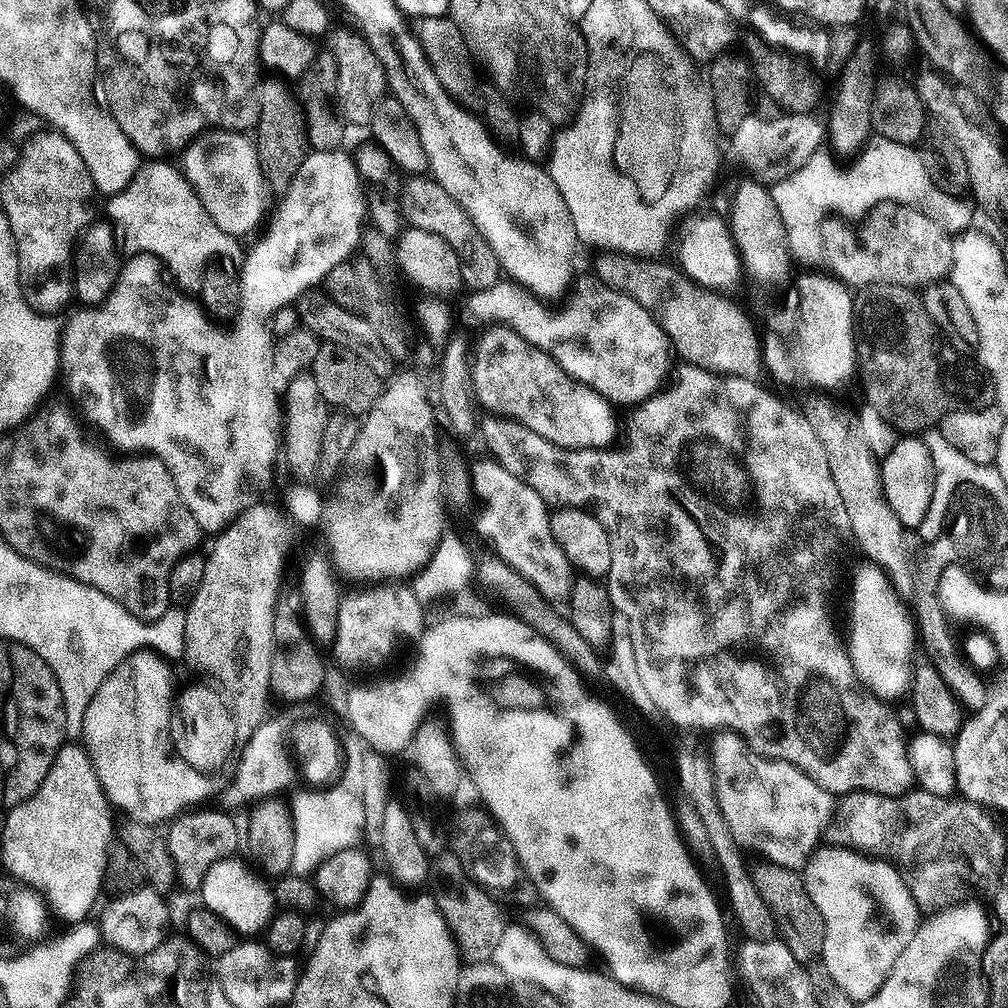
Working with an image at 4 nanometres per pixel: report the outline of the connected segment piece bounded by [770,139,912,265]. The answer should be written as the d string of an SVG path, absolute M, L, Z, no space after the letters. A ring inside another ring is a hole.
M869 139L845 172L832 161L833 157L827 151L815 152L801 168L771 185L774 206L778 206L778 214L782 214L782 226L786 226L788 251L797 265L812 264L821 259L820 228L831 212L836 218L848 222L859 221L874 206L891 200L893 196L900 196L900 192L908 192L908 184L912 184L912 172L908 172L912 164L908 164L908 152L904 152L904 144L896 148L896 142L873 144Z

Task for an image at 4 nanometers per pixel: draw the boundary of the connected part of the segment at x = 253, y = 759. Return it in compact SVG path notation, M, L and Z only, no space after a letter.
M291 703L285 705L277 716L262 720L255 731L247 737L245 748L241 749L242 758L234 778L234 782L226 792L227 800L232 804L259 801L263 798L278 794L296 777L296 770L288 751L288 732L293 722L304 719L305 703Z

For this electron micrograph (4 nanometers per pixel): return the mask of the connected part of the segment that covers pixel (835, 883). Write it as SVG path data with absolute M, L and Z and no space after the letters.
M823 846L817 847L815 851L813 851L811 855L807 857L807 859L809 858L809 860L808 860L808 865L806 865L804 868L804 892L805 893L803 892L803 895L806 897L806 900L807 900L806 895L808 895L808 900L810 903L812 903L812 906L810 905L811 911L813 913L815 913L814 911L816 911L817 914L820 915L820 924L822 927L824 927L824 937L822 937L820 940L820 956L822 959L824 959L824 961L822 961L822 967L825 969L825 971L828 972L830 978L833 980L833 982L837 984L837 986L839 986L843 991L845 991L846 994L848 994L852 1000L854 1000L855 1002L859 1002L861 1000L865 1000L866 998L870 998L871 996L873 996L873 994L875 994L875 992L877 992L878 989L880 989L880 987L882 986L882 982L890 974L890 970L894 966L894 962L898 958L898 954L902 952L902 950L906 946L906 942L908 942L910 938L912 937L913 933L916 932L917 927L918 927L918 919L916 920L916 911L918 911L918 905L917 905L916 899L912 896L912 891L908 889L907 886L905 886L904 879L901 878L900 876L900 869L897 868L895 864L883 858L877 858L871 854L865 854L863 851L853 850L851 847L848 847L848 846L843 846L844 848L822 848L822 847Z

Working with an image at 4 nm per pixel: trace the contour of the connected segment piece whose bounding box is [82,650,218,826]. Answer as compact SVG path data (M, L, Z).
M146 650L133 652L108 675L102 686L98 686L98 694L94 694L90 706L86 706L82 733L82 747L98 774L109 805L113 809L121 808L127 819L160 826L193 806L203 805L200 803L217 791L215 779L206 784L202 772L186 763L183 755L172 756L172 738L174 728L164 728L162 706L156 706L156 680L146 680Z

